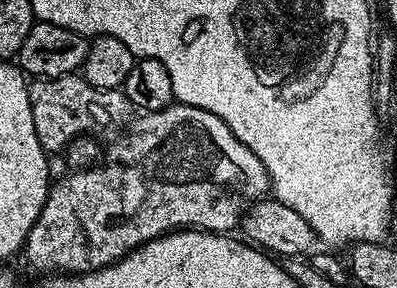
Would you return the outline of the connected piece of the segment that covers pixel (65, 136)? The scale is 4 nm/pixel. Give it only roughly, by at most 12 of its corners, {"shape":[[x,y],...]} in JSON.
{"shape":[[79,73],[35,79],[33,129],[48,153],[130,124],[122,90]]}

